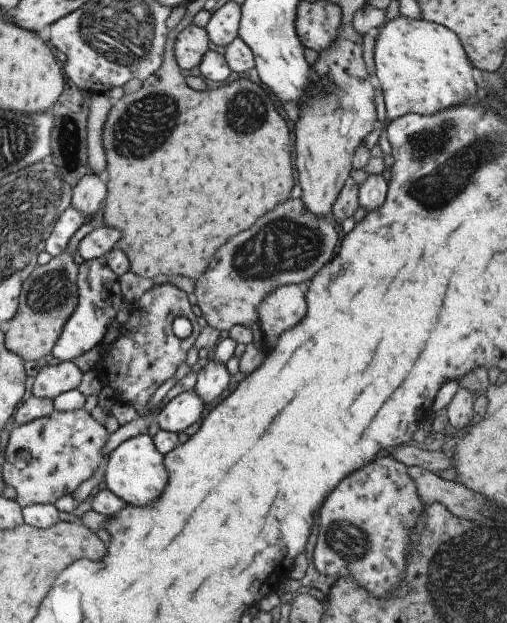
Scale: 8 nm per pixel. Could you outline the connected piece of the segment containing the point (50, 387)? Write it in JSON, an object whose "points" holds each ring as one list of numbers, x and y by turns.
{"points":[[71,361,46,365,30,380,29,392,37,398,53,400,61,393,76,389,83,372]]}

